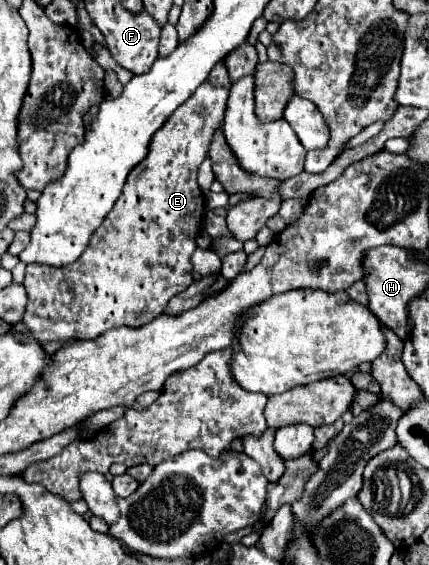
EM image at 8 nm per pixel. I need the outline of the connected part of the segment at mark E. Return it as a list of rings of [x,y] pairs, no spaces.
[[[220,60],[212,68],[210,76],[196,88],[192,98],[180,104],[164,122],[160,132],[152,136],[148,156],[132,170],[120,200],[116,200],[112,212],[108,212],[104,222],[94,230],[88,248],[76,262],[64,268],[54,268],[48,264],[26,266],[24,286],[28,292],[28,308],[22,320],[32,334],[42,338],[42,342],[60,338],[98,338],[110,328],[144,326],[160,316],[168,302],[192,284],[190,256],[196,250],[196,238],[202,230],[202,216],[206,208],[196,174],[198,166],[208,156],[214,132],[224,124],[230,88],[232,80],[228,76],[228,68],[224,60]]]

